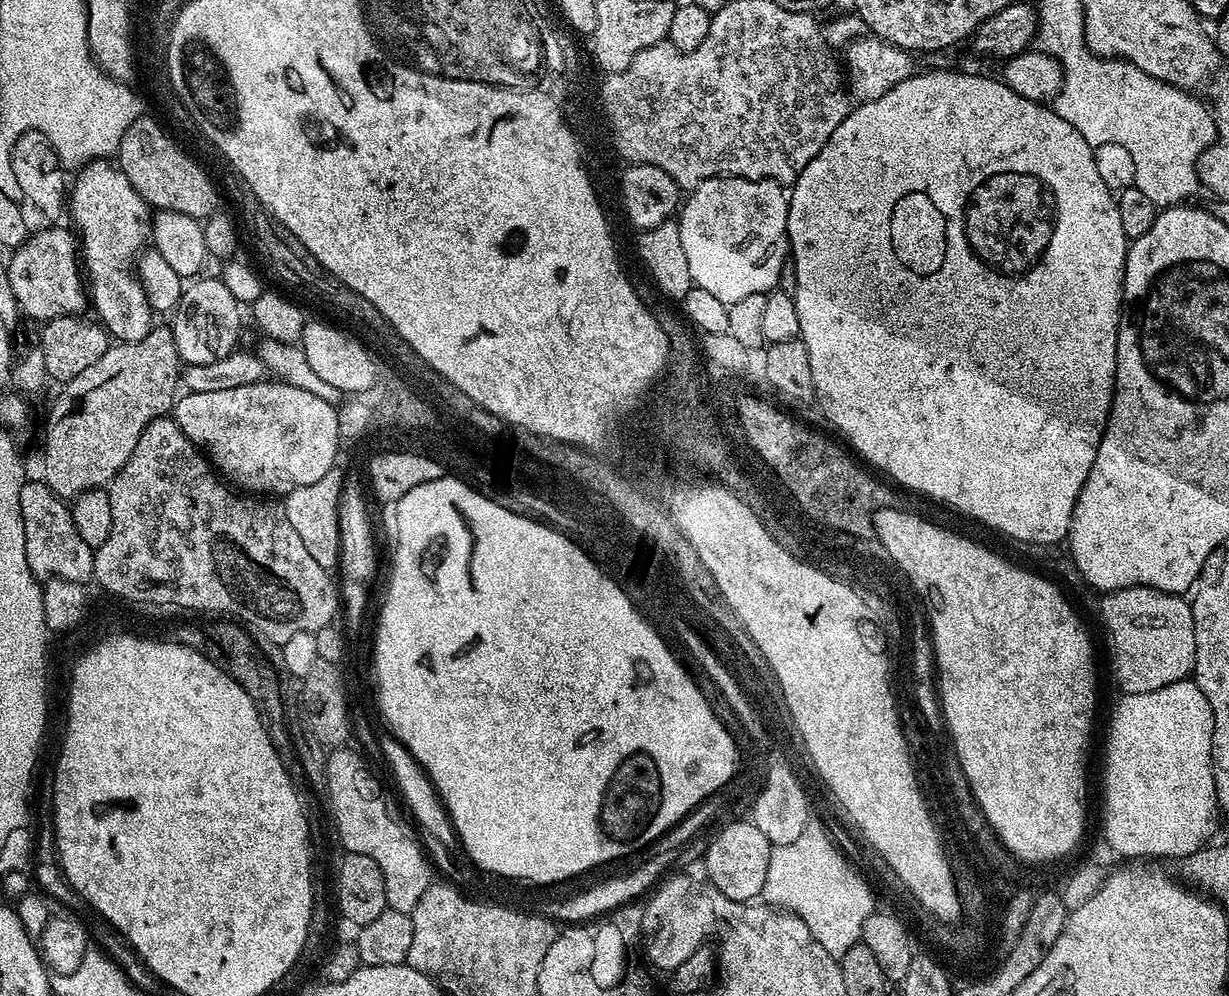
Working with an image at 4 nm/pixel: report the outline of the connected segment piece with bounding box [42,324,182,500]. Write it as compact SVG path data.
M155 325L142 342L109 345L97 362L61 387L63 389L50 408L44 432L44 482L65 500L75 499L88 489L110 484L134 452L146 426L163 419L173 409L181 372L182 361L169 325Z

